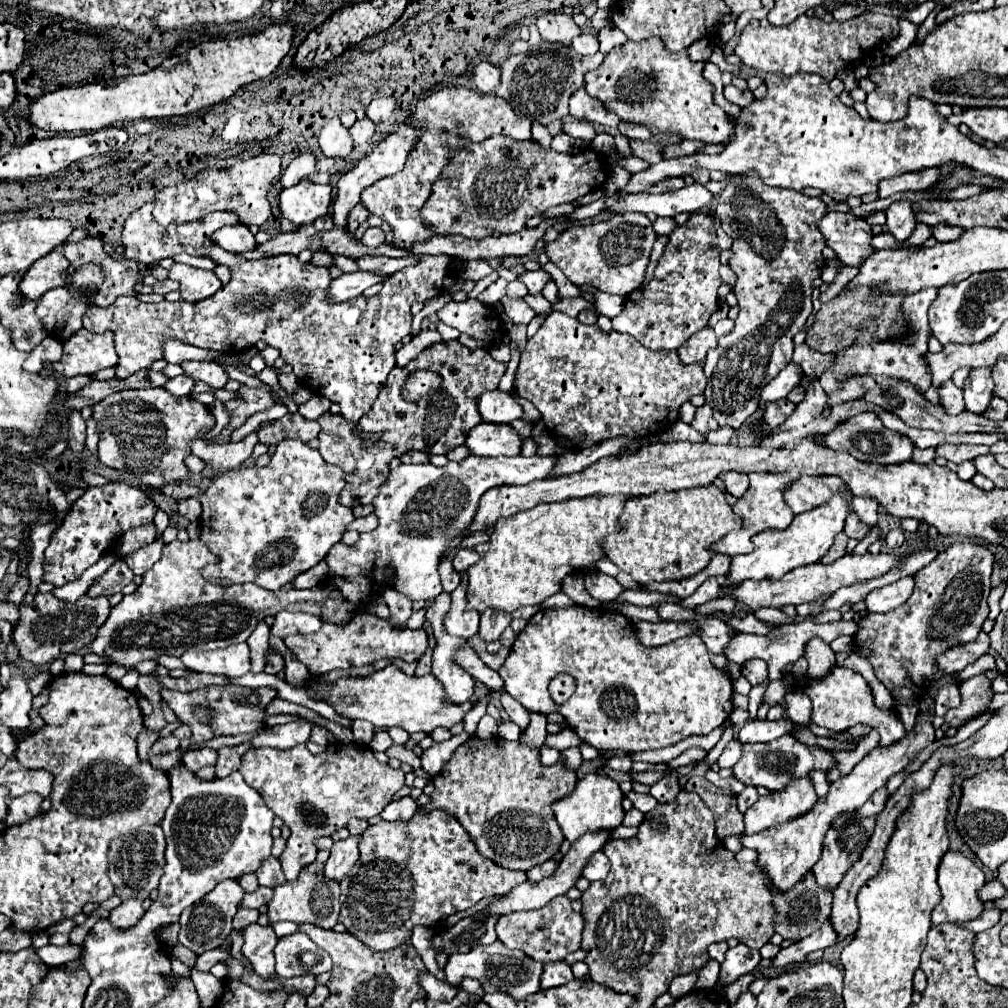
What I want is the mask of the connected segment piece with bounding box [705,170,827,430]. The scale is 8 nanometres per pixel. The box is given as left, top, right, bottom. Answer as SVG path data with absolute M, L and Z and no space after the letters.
M747 170L745 174L727 178L727 186L717 198L715 214L721 220L721 228L735 240L729 266L737 274L735 296L741 310L735 318L733 330L719 338L719 346L713 350L715 354L707 356L705 360L705 400L713 408L713 418L719 426L731 426L737 430L757 410L759 394L767 382L773 380L779 370L791 362L793 334L797 334L811 316L811 282L821 276L821 268L825 266L825 258L821 254L825 240L817 230L817 220L821 220L827 210L825 202L819 198L765 186L757 172Z

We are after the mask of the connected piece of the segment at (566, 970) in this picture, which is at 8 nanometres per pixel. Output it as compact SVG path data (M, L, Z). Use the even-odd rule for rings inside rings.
M549 962L543 966L543 974L541 974L541 988L543 990L563 986L569 980L573 980L573 972L567 962Z

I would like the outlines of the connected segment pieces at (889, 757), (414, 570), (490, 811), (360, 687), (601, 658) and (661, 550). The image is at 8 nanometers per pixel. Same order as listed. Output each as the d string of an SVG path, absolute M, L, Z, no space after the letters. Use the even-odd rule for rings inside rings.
M917 720L913 734L905 734L905 738L901 738L901 742L895 742L895 746L873 748L853 768L851 774L833 782L829 792L823 798L819 798L817 806L813 806L813 810L809 810L809 814L805 814L801 818L793 818L793 822L783 822L781 826L771 826L769 830L761 830L761 834L751 834L751 836L743 834L741 846L757 850L757 864L765 866L773 884L779 890L793 888L793 884L799 882L813 868L813 862L819 860L823 838L825 838L833 818L837 814L847 814L847 812L853 812L857 806L863 806L877 788L885 786L889 776L901 772L905 768L905 764L933 740L935 740L935 728L933 728L931 720L925 720L925 722Z
M467 456L461 462L447 462L445 466L433 466L433 464L409 464L409 466L399 466L389 472L389 478L385 484L381 484L381 490L377 498L373 500L375 504L375 514L379 518L379 526L373 532L361 534L359 542L355 546L345 546L337 542L331 552L327 554L327 564L329 564L329 584L341 590L341 594L357 608L357 610L367 610L371 602L377 598L377 594L383 588L393 586L397 592L405 594L409 600L429 600L437 598L443 588L439 582L439 558L449 544L451 538L455 538L463 528L467 528L473 522L473 516L477 512L479 498L495 486L521 486L529 484L533 480L541 480L549 474L549 470L555 466L555 456L513 456L513 458L477 458L477 456ZM393 564L395 576L387 576L387 566Z
M471 736L453 752L439 776L433 778L435 792L429 796L429 802L421 806L421 812L443 810L455 816L469 832L481 856L501 868L527 872L559 852L563 832L553 818L551 804L571 794L575 782L575 770L565 768L563 760L557 760L553 766L543 766L537 748L507 742L499 736L489 740Z
M385 666L385 670L377 670L369 678L339 678L333 684L319 686L315 696L327 702L337 714L349 720L369 720L375 728L393 728L399 726L413 732L431 734L437 726L451 728L461 722L461 718L473 708L469 702L465 704L445 704L443 702L443 686L433 676L405 676L399 668Z
M585 606L569 608L545 608L539 610L525 630L519 632L511 654L505 664L497 670L503 678L505 692L521 702L529 712L551 714L561 712L577 736L587 744L607 744L593 746L597 750L655 750L681 742L689 736L705 736L721 724L711 724L713 720L725 720L727 713L733 710L731 696L733 683L723 668L711 664L707 646L697 634L689 634L681 640L673 640L665 646L645 648L637 642L633 634L633 624L619 612L611 610L591 610ZM557 674L571 674L577 682L575 694L561 706L553 704L549 696L548 685Z
M715 484L675 490L673 494L637 496L629 498L621 512L621 530L603 538L601 548L621 572L627 572L639 584L683 580L701 572L713 556L709 546L741 524L741 518L733 516L725 494Z

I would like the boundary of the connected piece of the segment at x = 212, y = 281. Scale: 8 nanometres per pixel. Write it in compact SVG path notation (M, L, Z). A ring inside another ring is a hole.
M173 264L169 268L169 278L177 280L181 284L181 300L185 302L199 302L209 296L213 296L219 288L221 282L215 276L215 272L209 270L199 270L187 264Z

